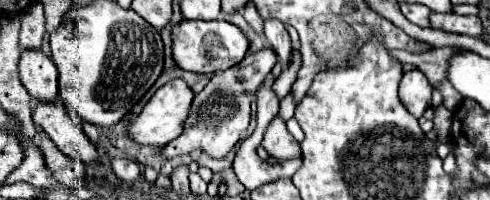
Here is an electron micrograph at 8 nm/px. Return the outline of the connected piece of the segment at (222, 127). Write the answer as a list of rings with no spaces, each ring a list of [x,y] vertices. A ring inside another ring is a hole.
[[[265,45],[261,51],[247,55],[239,65],[233,65],[227,71],[217,71],[211,77],[211,81],[205,85],[205,89],[195,95],[191,103],[191,113],[183,125],[183,133],[175,141],[169,141],[159,151],[159,155],[169,159],[177,155],[187,155],[193,151],[203,151],[215,159],[225,157],[241,139],[241,135],[247,131],[249,115],[251,115],[251,101],[255,99],[257,87],[273,69],[275,61],[277,61],[275,51],[271,51],[271,47]],[[205,103],[211,103],[215,107],[201,107]]]

